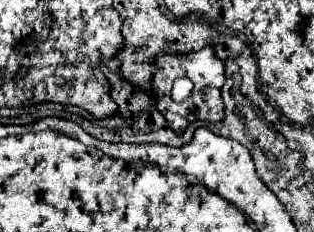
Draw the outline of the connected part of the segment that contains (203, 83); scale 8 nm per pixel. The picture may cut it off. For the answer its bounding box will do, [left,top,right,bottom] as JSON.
[152,47,224,135]

